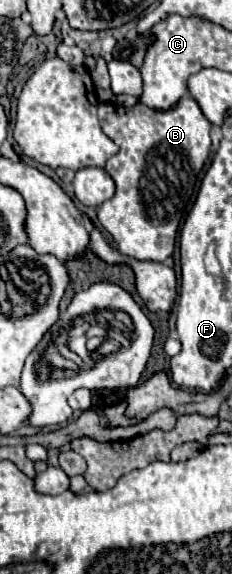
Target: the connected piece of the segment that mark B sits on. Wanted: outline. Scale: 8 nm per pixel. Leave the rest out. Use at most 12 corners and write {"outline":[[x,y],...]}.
{"outline":[[191,95],[101,103],[119,145],[97,219],[119,253],[173,255],[209,159]]}

